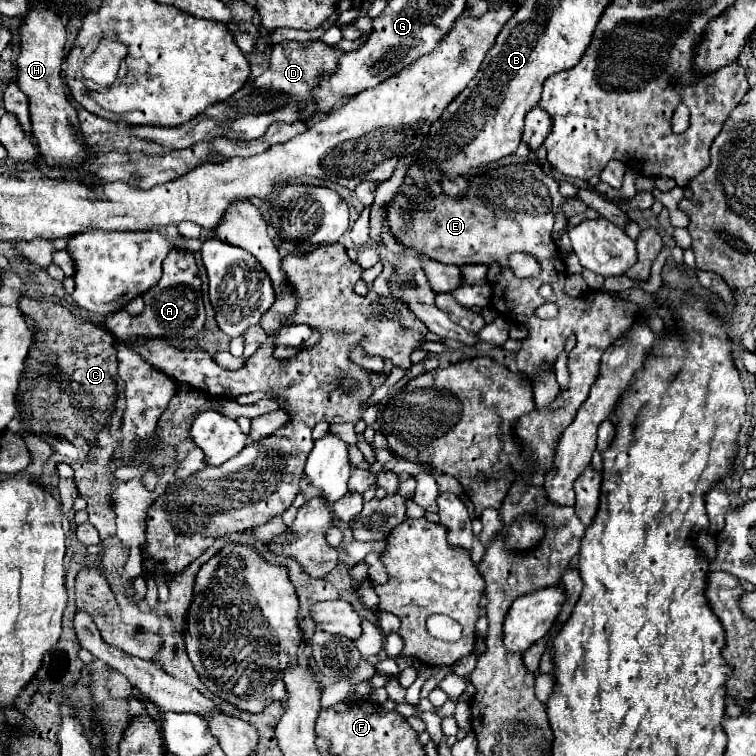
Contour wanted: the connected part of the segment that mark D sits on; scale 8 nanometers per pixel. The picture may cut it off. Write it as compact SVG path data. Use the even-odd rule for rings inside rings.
M278 42L272 46L270 68L242 86L236 94L228 100L216 102L208 106L200 116L188 120L180 126L134 126L128 128L130 136L140 140L150 140L160 146L168 146L174 150L190 148L204 138L224 136L230 140L254 140L256 136L264 134L264 130L274 122L294 122L300 118L300 112L312 112L312 94L310 90L316 88L322 70L336 70L336 58L342 56L342 50L336 50L324 42L300 44L300 42Z

